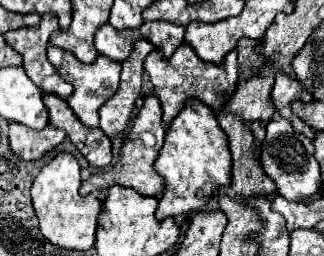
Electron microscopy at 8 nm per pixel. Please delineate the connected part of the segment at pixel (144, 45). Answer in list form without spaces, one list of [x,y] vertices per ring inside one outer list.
[[[139,40],[131,50],[131,56],[123,60],[121,82],[117,92],[99,108],[99,126],[107,136],[115,136],[125,130],[135,100],[139,98],[143,60],[153,50],[153,44],[147,40]]]

